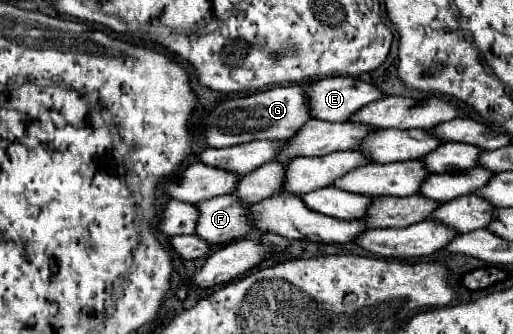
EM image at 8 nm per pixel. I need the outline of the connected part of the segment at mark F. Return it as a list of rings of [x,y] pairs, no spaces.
[[[233,193],[201,201],[197,203],[197,209],[199,209],[199,219],[195,235],[205,243],[209,243],[209,247],[219,247],[249,235],[251,227],[245,211],[249,209],[249,205],[237,203]]]

